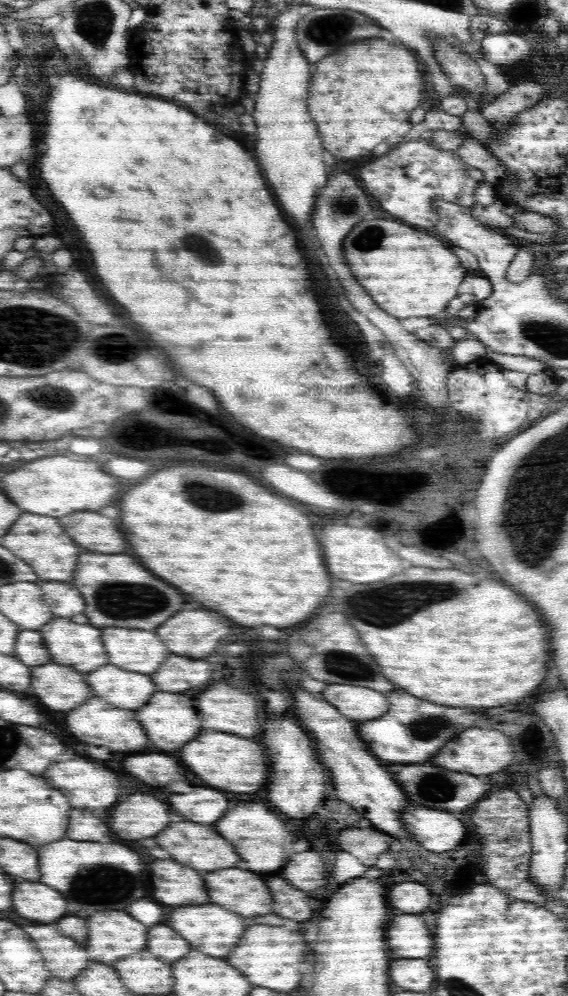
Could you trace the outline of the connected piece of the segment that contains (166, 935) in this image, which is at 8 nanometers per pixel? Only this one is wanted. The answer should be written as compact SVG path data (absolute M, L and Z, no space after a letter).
M156 924L148 932L146 950L150 950L156 958L162 958L164 962L172 964L172 962L184 958L192 950L192 946L170 926Z

